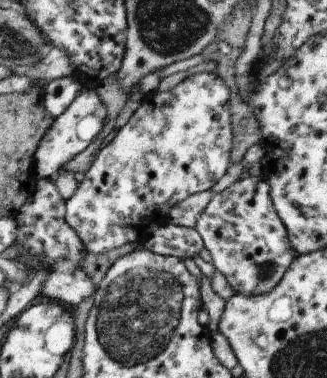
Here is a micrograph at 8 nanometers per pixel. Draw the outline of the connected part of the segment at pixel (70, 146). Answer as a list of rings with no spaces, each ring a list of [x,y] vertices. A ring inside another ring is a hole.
[[[82,87],[70,106],[54,119],[42,137],[42,142],[38,144],[38,150],[35,150],[34,156],[32,156],[32,166],[35,170],[36,179],[53,179],[56,173],[75,155],[88,149],[90,142],[98,138],[98,134],[104,126],[106,115],[106,105],[102,103],[96,90]]]

